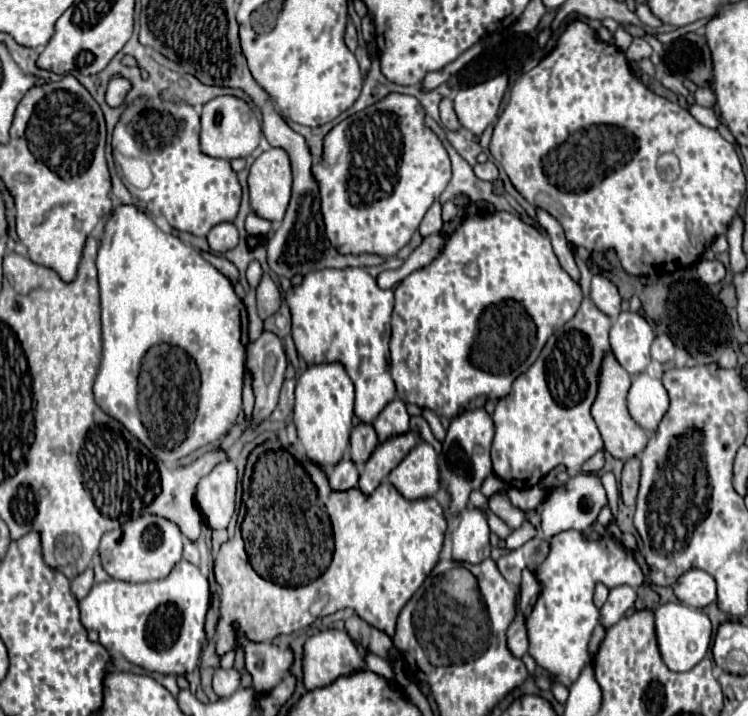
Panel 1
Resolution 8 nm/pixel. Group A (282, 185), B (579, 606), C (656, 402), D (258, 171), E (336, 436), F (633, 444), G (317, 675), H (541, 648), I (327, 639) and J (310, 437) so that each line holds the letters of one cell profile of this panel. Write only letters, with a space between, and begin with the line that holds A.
A D
B H
C
E J
F
G I

